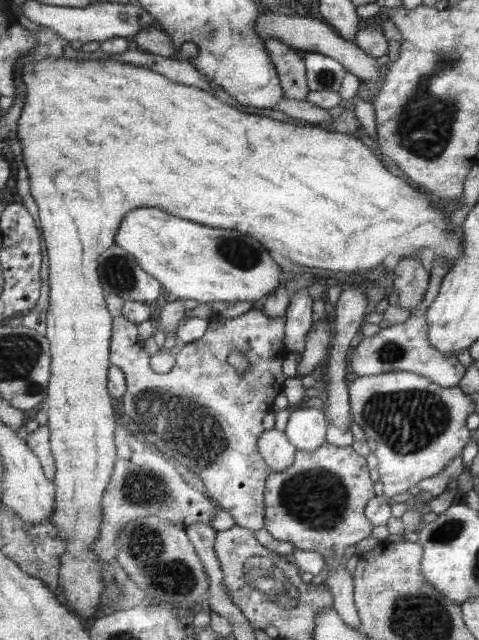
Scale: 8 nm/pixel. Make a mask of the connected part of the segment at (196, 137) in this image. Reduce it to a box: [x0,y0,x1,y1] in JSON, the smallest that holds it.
[17,56,462,623]

